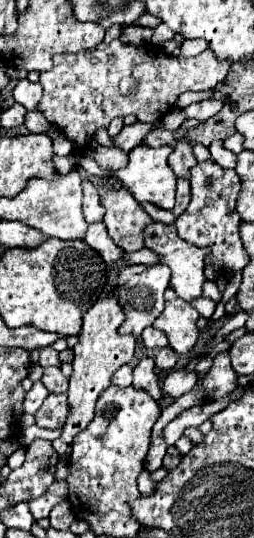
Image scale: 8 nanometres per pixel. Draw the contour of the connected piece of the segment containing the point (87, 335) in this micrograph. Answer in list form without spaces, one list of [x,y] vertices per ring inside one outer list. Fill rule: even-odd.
[[[106,293],[86,311],[84,325],[78,335],[78,343],[74,345],[74,371],[70,375],[70,387],[68,387],[68,401],[70,401],[70,415],[64,425],[62,435],[52,441],[54,451],[60,457],[70,457],[72,451],[72,439],[88,427],[88,423],[94,419],[94,405],[102,389],[110,387],[110,375],[126,365],[134,357],[136,339],[132,335],[120,335],[118,327],[124,323],[126,315],[118,303],[118,299],[108,299]]]

